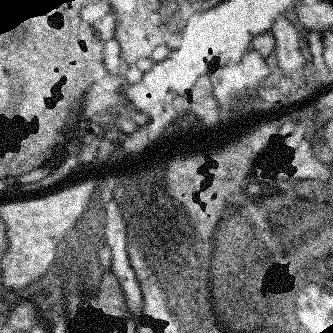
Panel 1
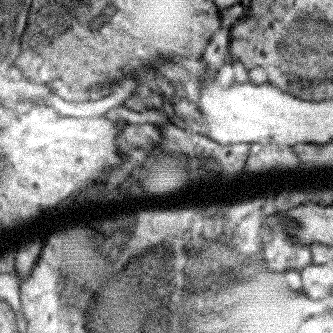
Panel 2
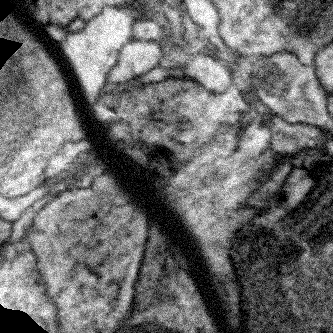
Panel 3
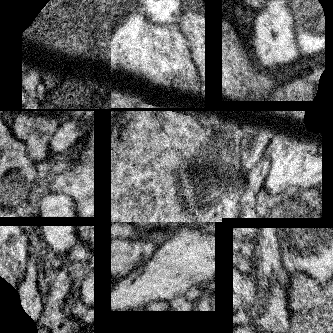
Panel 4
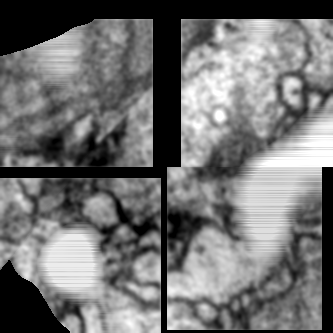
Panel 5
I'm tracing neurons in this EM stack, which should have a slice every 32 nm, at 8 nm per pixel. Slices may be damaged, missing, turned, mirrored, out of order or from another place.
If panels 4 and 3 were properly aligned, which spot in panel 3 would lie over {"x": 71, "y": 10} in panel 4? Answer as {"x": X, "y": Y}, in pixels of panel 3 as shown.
{"x": 312, "y": 328}

